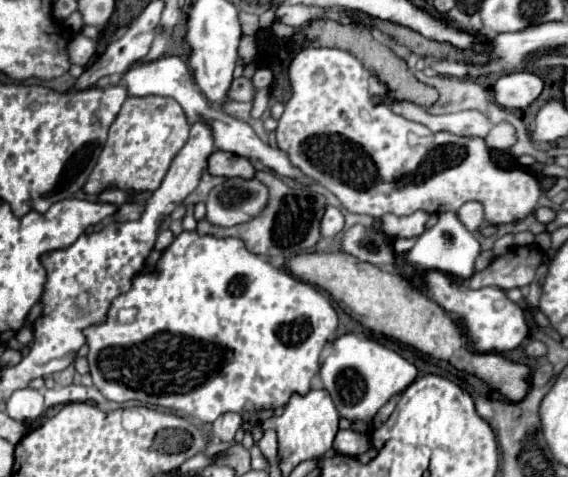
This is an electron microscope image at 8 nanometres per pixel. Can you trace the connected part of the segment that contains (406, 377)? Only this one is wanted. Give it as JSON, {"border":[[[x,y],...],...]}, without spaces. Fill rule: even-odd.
{"border":[[[343,334],[333,346],[335,352],[325,358],[319,376],[339,414],[349,420],[371,420],[391,396],[401,394],[417,378],[417,368],[411,362],[385,348],[375,337]]]}

